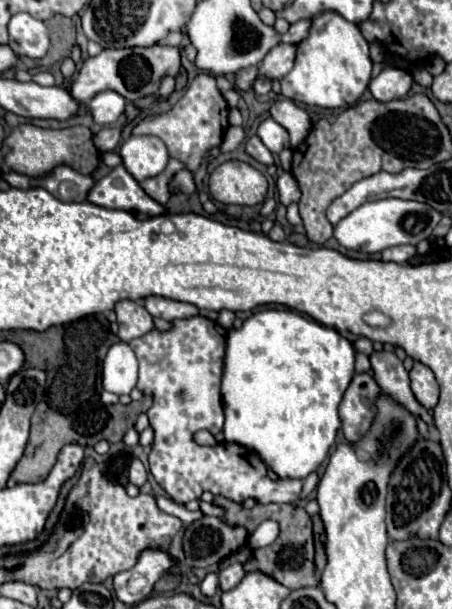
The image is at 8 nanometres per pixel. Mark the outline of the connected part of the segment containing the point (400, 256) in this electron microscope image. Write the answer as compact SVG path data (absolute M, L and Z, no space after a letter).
M406 244L406 246L400 246L400 248L386 248L382 252L382 260L384 262L396 262L396 264L402 264L402 262L408 262L412 256L416 254L416 246L412 244Z

